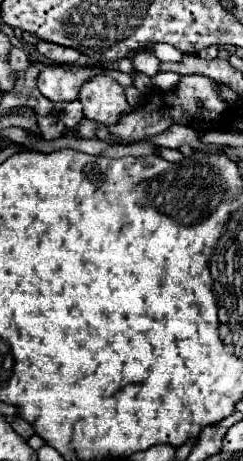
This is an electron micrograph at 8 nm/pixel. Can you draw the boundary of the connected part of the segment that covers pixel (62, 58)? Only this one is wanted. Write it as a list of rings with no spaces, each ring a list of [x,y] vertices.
[[[45,40],[37,42],[37,50],[39,54],[43,54],[45,58],[57,62],[57,64],[75,64],[81,56],[81,52],[77,52],[75,48],[67,48],[67,46],[57,46]]]

